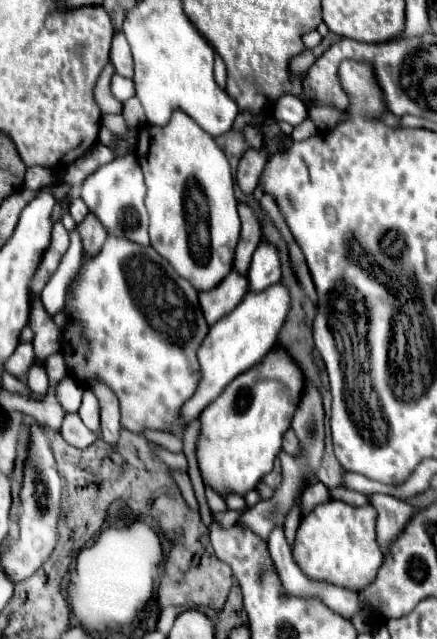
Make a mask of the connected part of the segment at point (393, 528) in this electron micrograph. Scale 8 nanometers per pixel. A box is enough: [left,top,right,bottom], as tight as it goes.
[370,494,420,558]

